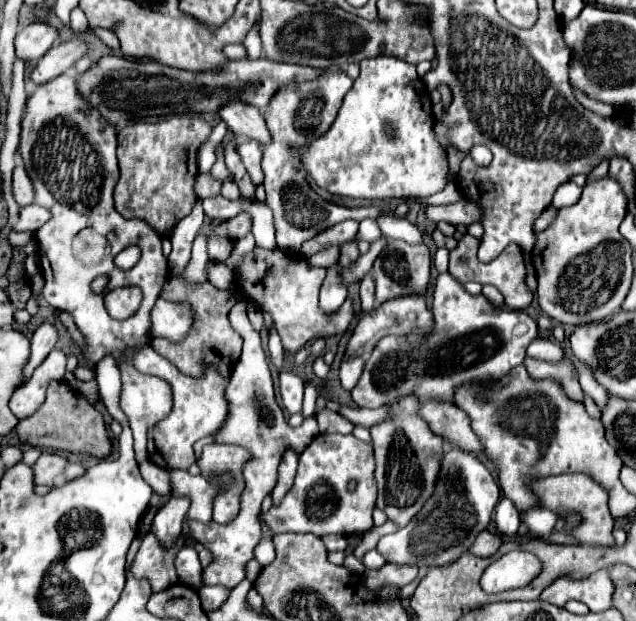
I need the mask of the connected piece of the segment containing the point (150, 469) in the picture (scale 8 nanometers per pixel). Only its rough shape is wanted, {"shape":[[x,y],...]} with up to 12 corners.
{"shape":[[149,459],[141,476],[159,496],[171,496],[169,470]]}

